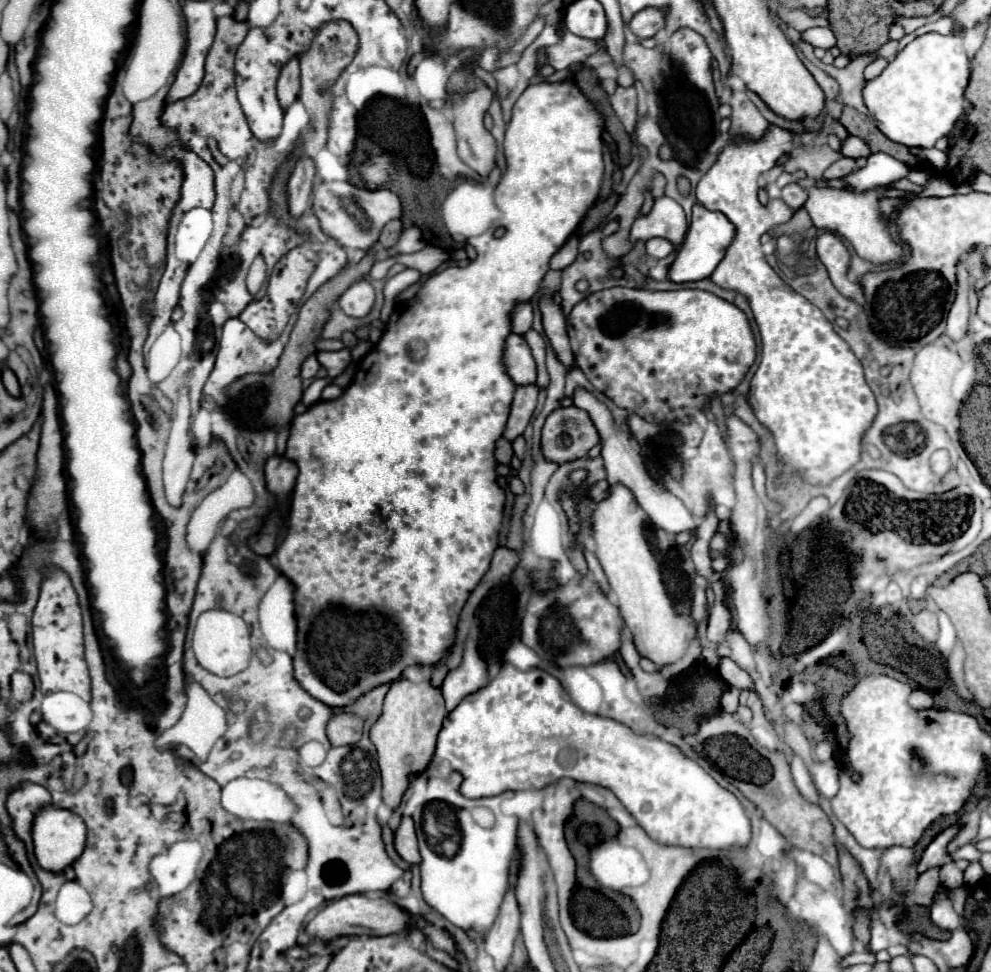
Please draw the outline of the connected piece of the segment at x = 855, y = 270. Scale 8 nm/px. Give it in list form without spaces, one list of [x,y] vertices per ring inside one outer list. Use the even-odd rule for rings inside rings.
[[[851,250],[851,256],[853,256],[851,268],[849,268],[849,270],[851,270],[851,278],[855,278],[855,276],[861,278],[861,274],[867,274],[867,272],[879,268],[879,266],[875,266],[875,264],[871,264],[871,262],[867,262],[867,260],[863,260],[863,258],[859,258],[853,250]]]

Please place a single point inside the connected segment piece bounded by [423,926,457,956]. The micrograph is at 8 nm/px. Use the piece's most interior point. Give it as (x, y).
(437, 937)

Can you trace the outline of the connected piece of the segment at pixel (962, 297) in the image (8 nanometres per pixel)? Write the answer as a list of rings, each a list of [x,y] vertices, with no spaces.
[[[959,262],[957,266],[957,294],[953,300],[953,306],[949,310],[947,318],[947,330],[945,334],[953,340],[959,340],[967,332],[967,320],[969,320],[969,276],[965,270],[965,264]]]

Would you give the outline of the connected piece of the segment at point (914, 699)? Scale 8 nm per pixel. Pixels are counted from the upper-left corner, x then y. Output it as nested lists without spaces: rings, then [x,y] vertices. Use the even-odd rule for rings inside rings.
[[[913,690],[911,696],[909,696],[909,704],[915,710],[929,710],[929,708],[933,708],[933,698],[925,690]]]

